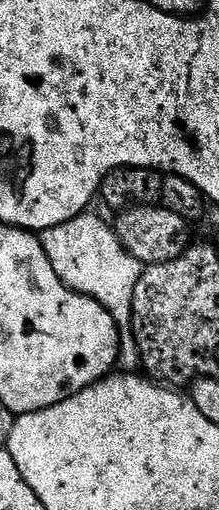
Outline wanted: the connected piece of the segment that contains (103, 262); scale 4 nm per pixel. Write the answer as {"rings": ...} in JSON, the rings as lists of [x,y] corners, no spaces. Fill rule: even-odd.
{"rings":[[[90,214],[77,215],[72,221],[41,232],[42,247],[54,272],[71,292],[104,304],[119,321],[129,320],[134,313],[134,294],[144,264],[126,252],[126,246],[118,240],[118,232],[111,224],[109,227],[100,216]]]}

